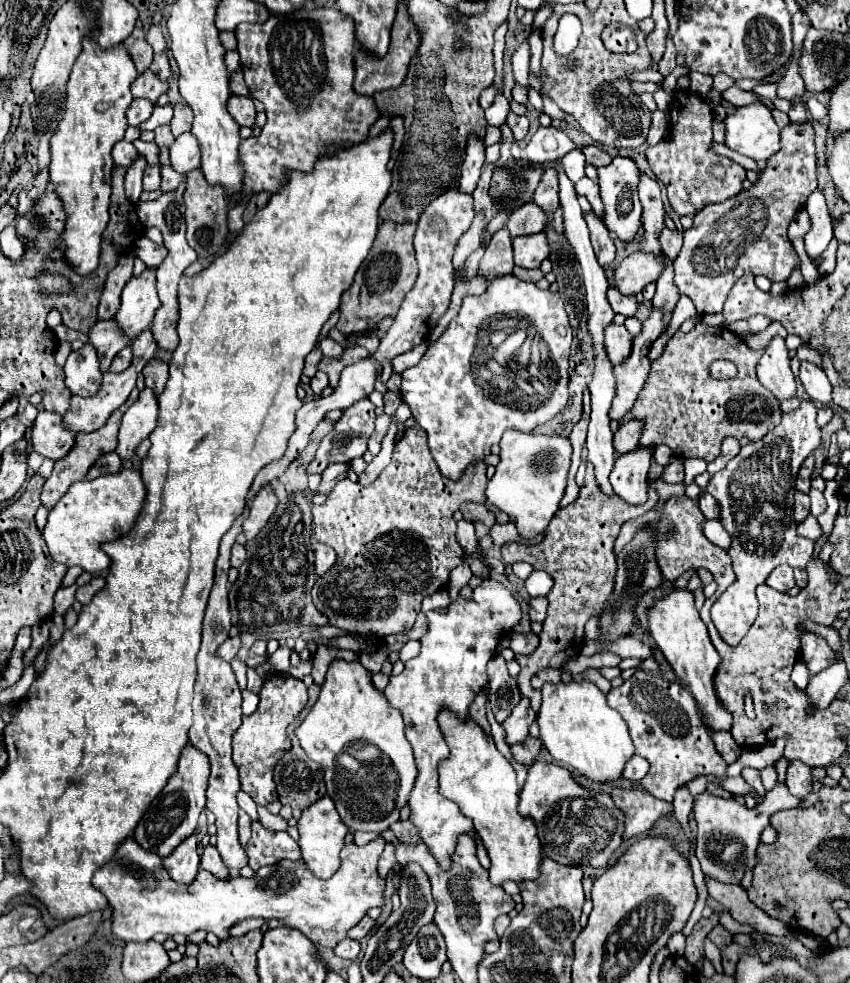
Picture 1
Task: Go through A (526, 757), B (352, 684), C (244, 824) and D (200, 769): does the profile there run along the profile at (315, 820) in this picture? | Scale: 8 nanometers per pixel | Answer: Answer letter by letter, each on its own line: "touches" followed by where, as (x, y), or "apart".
A: apart
B: touches (337, 812)
C: apart
D: apart

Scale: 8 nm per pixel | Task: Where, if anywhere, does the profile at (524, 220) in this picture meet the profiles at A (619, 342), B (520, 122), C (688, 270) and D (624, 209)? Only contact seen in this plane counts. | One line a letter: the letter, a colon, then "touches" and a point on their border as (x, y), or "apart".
A: apart
B: apart
C: apart
D: apart

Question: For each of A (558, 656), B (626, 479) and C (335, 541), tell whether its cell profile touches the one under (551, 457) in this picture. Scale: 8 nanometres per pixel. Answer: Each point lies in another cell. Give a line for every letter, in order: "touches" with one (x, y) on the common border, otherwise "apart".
A: touches (551, 519)
B: apart
C: touches (485, 492)

